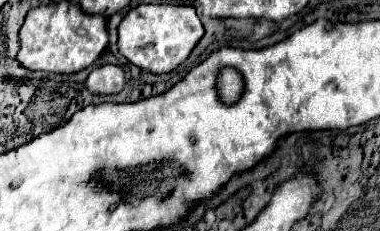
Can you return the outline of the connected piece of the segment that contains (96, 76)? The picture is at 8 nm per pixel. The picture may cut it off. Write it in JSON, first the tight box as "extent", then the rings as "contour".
{"extent":[86,65,124,95],"contour":[[[102,65],[90,71],[86,89],[94,95],[116,95],[124,89],[124,71],[118,65]]]}

